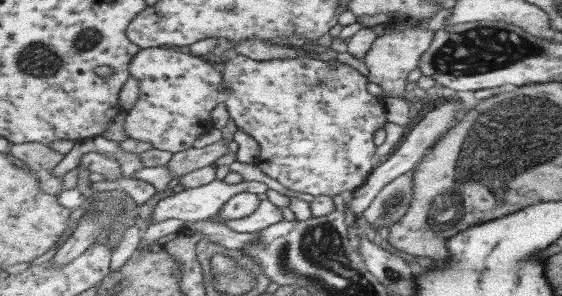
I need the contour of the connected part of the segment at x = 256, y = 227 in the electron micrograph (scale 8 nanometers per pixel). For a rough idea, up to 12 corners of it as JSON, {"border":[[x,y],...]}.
{"border":[[272,201],[245,219],[224,223],[236,233],[260,233],[286,221]]}

